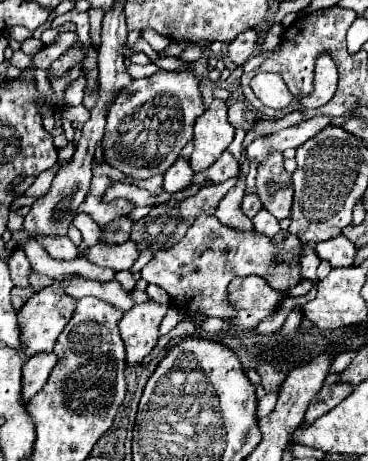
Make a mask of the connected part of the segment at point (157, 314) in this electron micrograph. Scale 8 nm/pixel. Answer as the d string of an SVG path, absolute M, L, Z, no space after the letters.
M153 299L133 305L119 321L119 331L125 341L127 361L141 363L159 339L159 323L167 313L167 305Z

